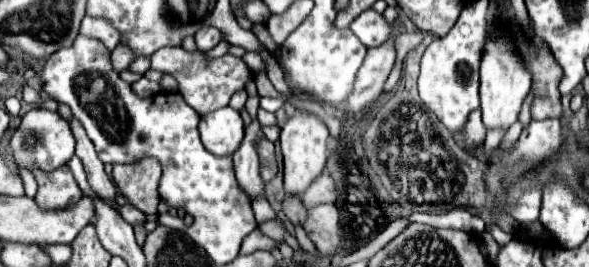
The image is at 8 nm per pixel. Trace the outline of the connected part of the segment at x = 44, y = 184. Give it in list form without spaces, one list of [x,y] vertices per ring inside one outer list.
[[[67,164],[55,172],[33,172],[33,176],[39,184],[35,200],[41,208],[67,208],[83,198]]]

